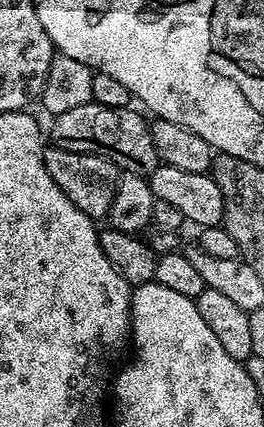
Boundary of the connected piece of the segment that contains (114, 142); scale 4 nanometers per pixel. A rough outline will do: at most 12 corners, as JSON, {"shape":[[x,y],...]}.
{"shape":[[94,101],[52,119],[67,152],[103,156],[124,173],[159,164],[140,109]]}

